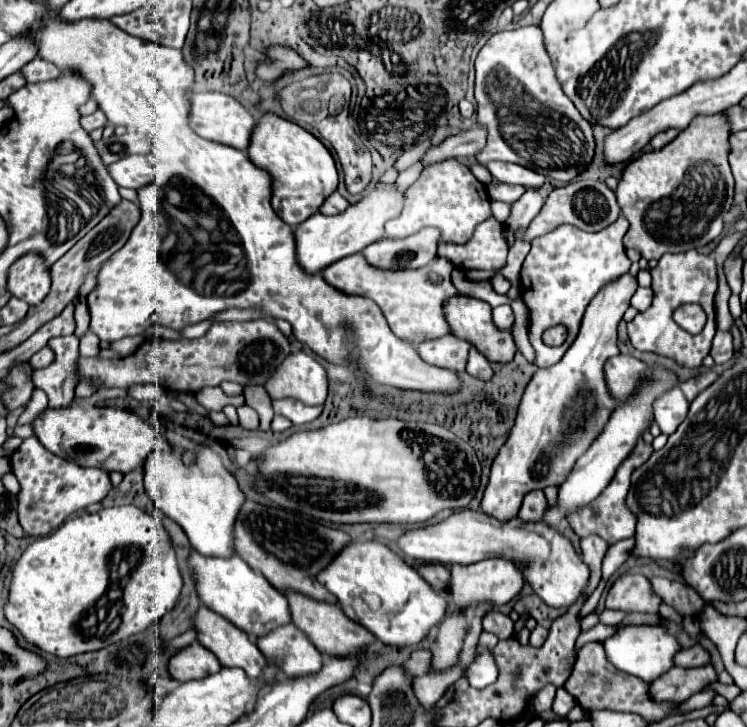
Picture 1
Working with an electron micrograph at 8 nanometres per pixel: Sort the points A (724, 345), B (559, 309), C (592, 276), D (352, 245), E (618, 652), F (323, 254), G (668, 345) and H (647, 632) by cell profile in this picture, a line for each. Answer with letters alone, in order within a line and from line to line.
A
B C
D F
E H
G

